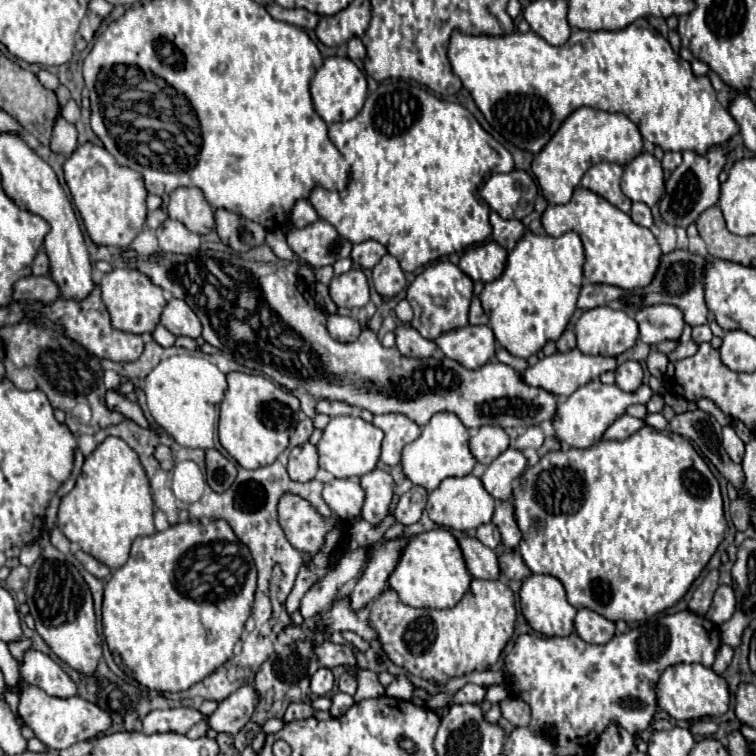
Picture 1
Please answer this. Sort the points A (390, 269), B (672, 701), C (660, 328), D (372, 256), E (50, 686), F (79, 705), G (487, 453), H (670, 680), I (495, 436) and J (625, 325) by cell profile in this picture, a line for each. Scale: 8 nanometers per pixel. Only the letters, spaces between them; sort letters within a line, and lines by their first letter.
A
B H
C
D
E
F
G I
J

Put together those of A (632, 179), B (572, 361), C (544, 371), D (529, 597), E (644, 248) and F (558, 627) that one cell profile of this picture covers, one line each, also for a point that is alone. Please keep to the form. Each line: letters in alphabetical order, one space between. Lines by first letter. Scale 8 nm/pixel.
A
B C
D F
E

